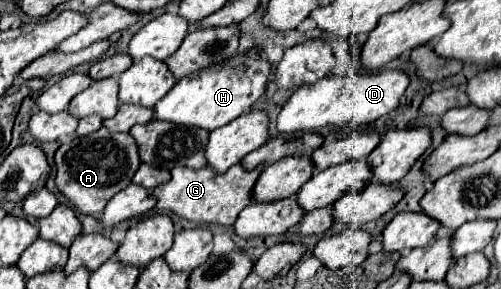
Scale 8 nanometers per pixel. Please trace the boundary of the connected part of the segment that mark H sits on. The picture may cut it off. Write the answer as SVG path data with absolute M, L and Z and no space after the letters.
M255 52L249 56L235 56L231 62L223 62L221 68L205 68L201 72L195 72L193 76L179 80L171 88L171 92L167 92L167 96L163 96L159 104L155 104L155 120L213 132L215 128L221 128L243 112L251 110L253 102L265 92L269 68L271 64L267 60L261 60L259 52Z

